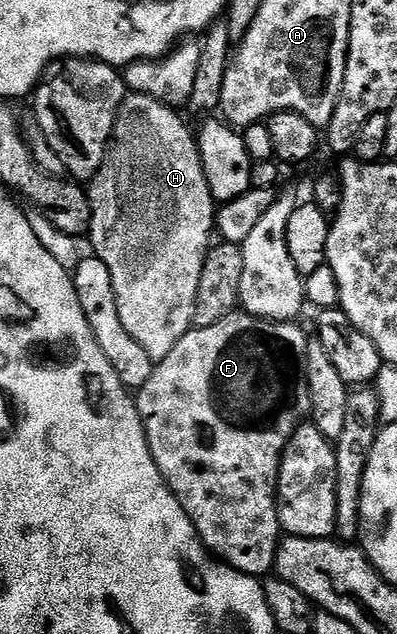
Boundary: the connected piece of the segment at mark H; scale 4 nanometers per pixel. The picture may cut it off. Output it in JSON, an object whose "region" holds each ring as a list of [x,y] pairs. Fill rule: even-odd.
{"region":[[[128,94],[125,95],[124,101],[122,102],[120,113],[123,115],[123,119],[120,120],[120,129],[117,130],[120,134],[120,144],[110,144],[110,146],[118,150],[116,154],[124,154],[124,156],[118,158],[114,154],[108,154],[105,157],[103,167],[89,181],[90,186],[88,185],[86,191],[91,202],[92,216],[88,239],[90,238],[92,244],[91,251],[93,255],[106,262],[108,273],[112,275],[112,296],[114,297],[114,301],[116,300],[114,312],[115,315],[119,316],[125,333],[131,336],[132,339],[137,340],[146,349],[152,361],[159,362],[166,358],[166,354],[170,354],[170,350],[174,350],[174,346],[178,341],[193,327],[192,319],[194,318],[194,310],[196,309],[196,295],[198,294],[198,286],[202,278],[204,259],[208,256],[208,249],[214,240],[212,232],[214,236],[214,225],[218,220],[218,204],[217,201],[212,199],[212,191],[206,182],[206,174],[200,161],[200,146],[197,137],[194,135],[193,129],[191,132],[180,121],[181,113],[179,111],[173,110],[168,105],[158,102],[149,96]],[[126,154],[132,156],[132,164],[128,164],[128,160],[126,160],[128,156]],[[128,172],[134,172],[136,174],[136,186],[134,186],[132,174],[128,174]]]}

